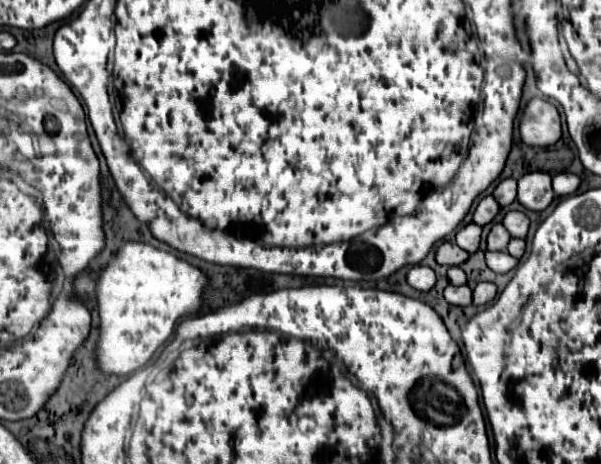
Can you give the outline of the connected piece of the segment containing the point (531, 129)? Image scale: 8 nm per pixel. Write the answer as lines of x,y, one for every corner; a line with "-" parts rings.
532,99
520,117
520,139
530,147
546,147
560,139
560,115
544,99

